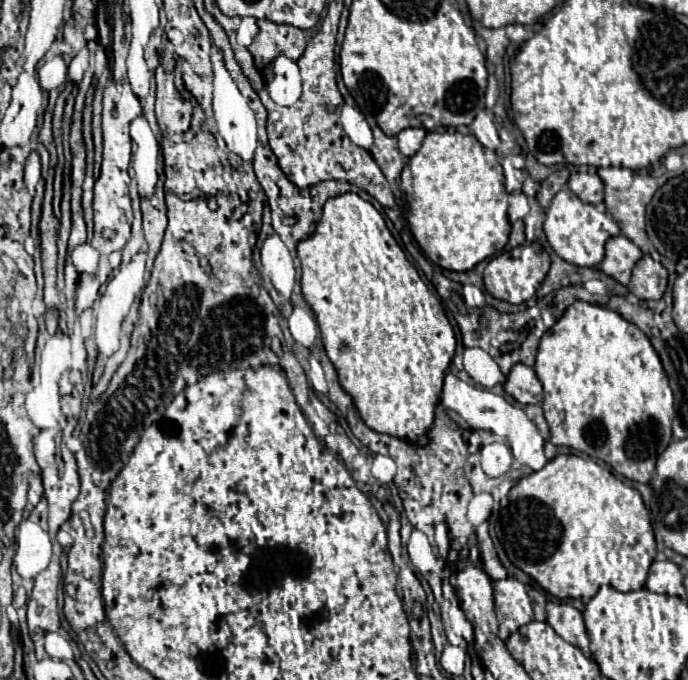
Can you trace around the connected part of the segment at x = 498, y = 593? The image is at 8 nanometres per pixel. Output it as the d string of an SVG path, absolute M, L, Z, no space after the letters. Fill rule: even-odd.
M507 577L503 581L495 581L495 613L499 621L499 637L507 641L507 637L533 621L533 607L527 593L527 586L516 578Z

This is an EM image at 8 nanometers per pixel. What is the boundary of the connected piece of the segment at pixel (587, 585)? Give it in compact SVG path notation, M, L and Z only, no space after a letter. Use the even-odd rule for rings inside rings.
M557 455L555 459L551 459L541 471L535 471L523 479L517 481L515 487L511 487L509 491L509 505L503 509L501 513L501 527L503 527L503 549L509 557L509 561L519 567L521 571L525 571L527 575L531 575L541 589L545 589L547 593L551 593L557 599L581 599L583 603L587 603L601 585L611 585L617 591L637 591L643 589L645 585L645 577L649 571L649 565L653 563L657 549L655 549L655 537L653 537L653 529L651 529L651 521L649 521L649 513L643 505L643 499L639 495L637 489L625 485L621 479L617 479L607 467L595 463L593 459L583 459L579 455Z

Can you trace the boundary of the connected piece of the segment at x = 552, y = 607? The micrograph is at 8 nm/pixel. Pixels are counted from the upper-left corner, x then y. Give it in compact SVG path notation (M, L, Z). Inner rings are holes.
M547 603L547 623L553 627L553 631L569 641L571 645L579 647L585 657L591 657L589 653L589 639L583 623L581 611L567 603Z

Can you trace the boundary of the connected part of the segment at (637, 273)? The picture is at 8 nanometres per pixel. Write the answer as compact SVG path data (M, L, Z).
M645 255L633 267L627 289L643 301L657 301L667 289L667 269L661 263L653 261L649 255Z

